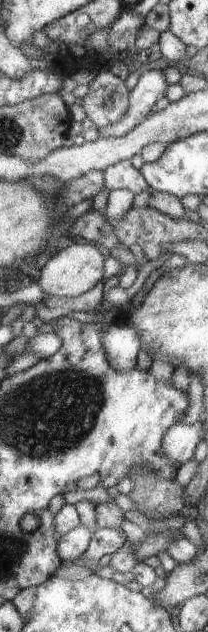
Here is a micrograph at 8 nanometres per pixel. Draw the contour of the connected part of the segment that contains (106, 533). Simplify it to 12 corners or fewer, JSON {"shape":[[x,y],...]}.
{"shape":[[97,528],[78,564],[94,569],[128,542],[121,528]]}

